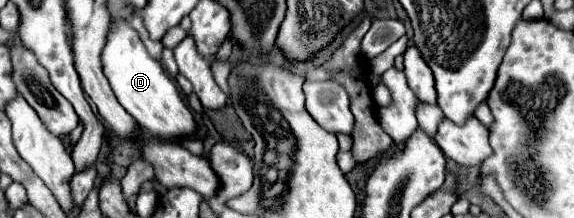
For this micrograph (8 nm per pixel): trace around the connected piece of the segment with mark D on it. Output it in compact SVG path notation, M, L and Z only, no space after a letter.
M112 20L110 22L110 30L108 30L108 36L106 36L106 46L102 48L100 58L102 58L102 72L108 78L108 82L110 82L112 90L114 90L118 102L154 138L158 138L158 140L180 140L184 136L194 134L194 130L196 130L194 116L188 110L188 106L184 104L184 100L180 98L180 92L178 92L176 82L164 72L164 68L154 58L150 58L150 54L146 52L144 44L142 44L142 40L138 36L138 32L126 20Z

